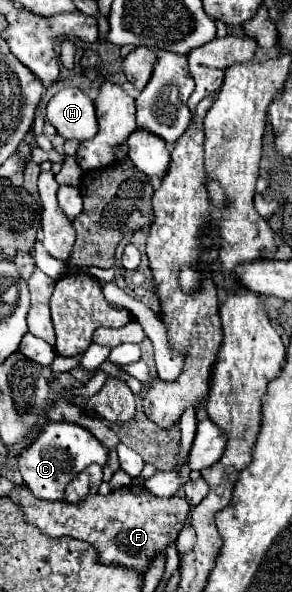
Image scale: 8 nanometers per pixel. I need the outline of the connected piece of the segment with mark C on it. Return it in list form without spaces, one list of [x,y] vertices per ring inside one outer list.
[[[49,422],[47,426],[43,426],[37,440],[23,450],[19,458],[19,470],[27,488],[37,498],[57,502],[65,498],[67,484],[81,470],[85,470],[89,464],[105,466],[105,462],[107,462],[107,452],[91,432],[69,422]]]

